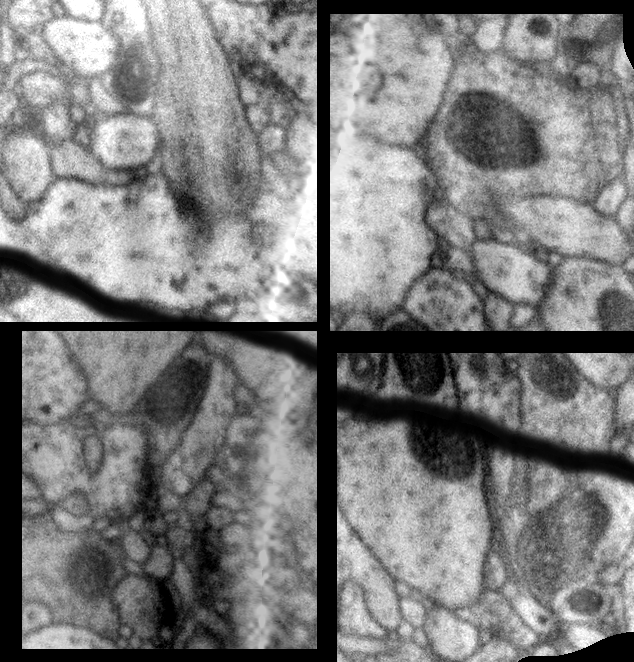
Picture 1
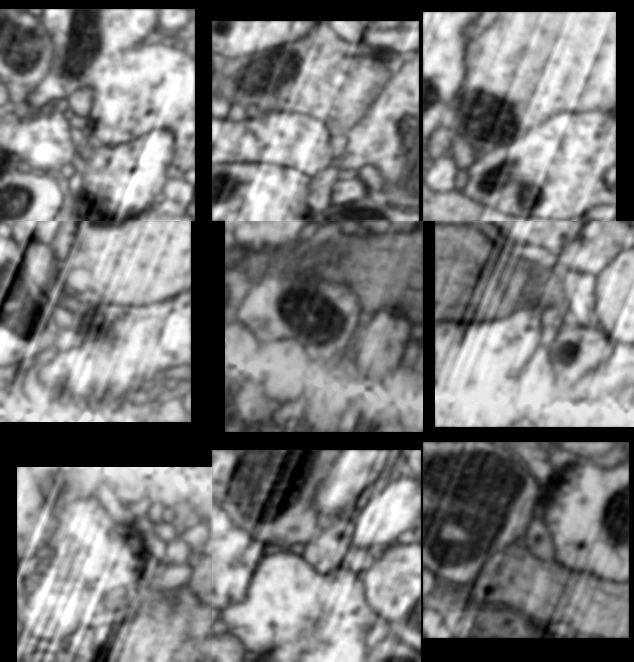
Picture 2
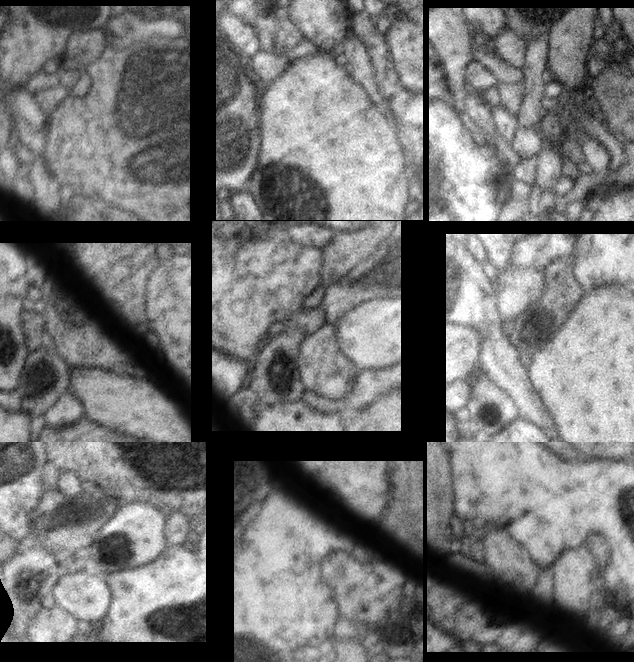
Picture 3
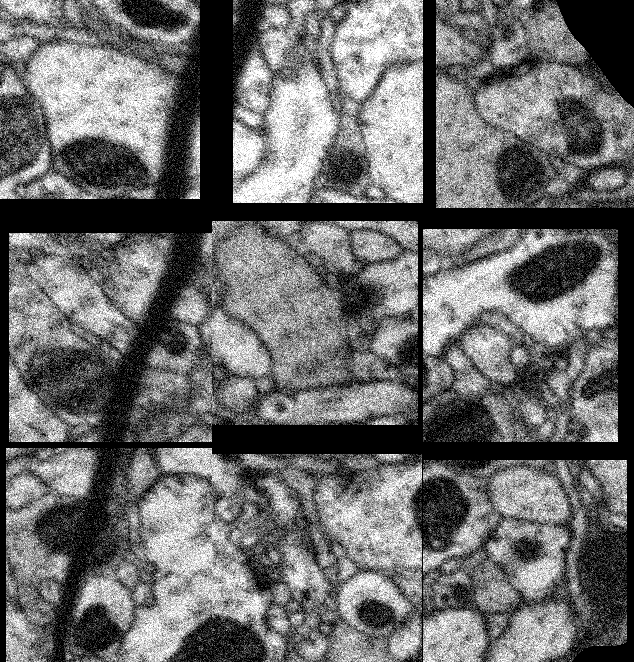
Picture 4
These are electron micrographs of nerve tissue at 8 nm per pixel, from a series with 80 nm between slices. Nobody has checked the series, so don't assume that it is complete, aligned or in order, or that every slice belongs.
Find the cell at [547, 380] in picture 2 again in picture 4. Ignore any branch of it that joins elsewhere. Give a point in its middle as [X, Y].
[370, 248]

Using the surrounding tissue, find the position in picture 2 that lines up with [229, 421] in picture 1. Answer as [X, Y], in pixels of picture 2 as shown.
[30, 387]

